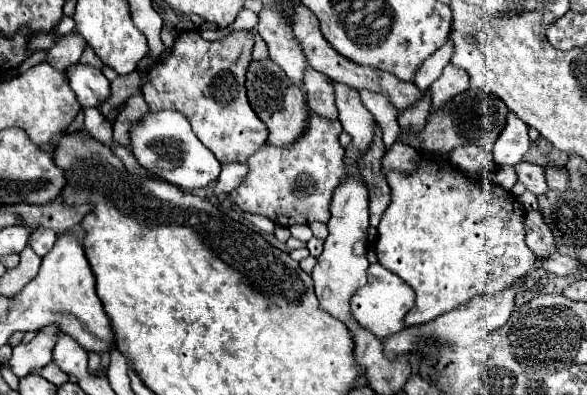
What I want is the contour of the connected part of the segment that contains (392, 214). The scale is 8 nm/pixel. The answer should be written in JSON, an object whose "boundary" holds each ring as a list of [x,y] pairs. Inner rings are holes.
{"boundary":[[[421,155],[419,161],[423,161],[423,165],[419,165],[415,173],[387,173],[391,203],[381,217],[375,243],[377,261],[415,291],[415,307],[405,315],[407,327],[429,323],[467,303],[471,297],[499,293],[535,267],[535,255],[525,245],[525,209],[519,197],[487,179],[467,177],[445,157]]]}

